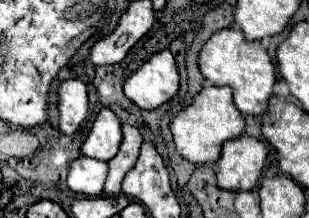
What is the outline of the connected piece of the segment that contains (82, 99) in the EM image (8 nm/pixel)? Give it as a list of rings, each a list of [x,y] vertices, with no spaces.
[[[79,78],[65,80],[59,88],[59,130],[63,134],[73,134],[87,118],[89,96],[87,84]]]

